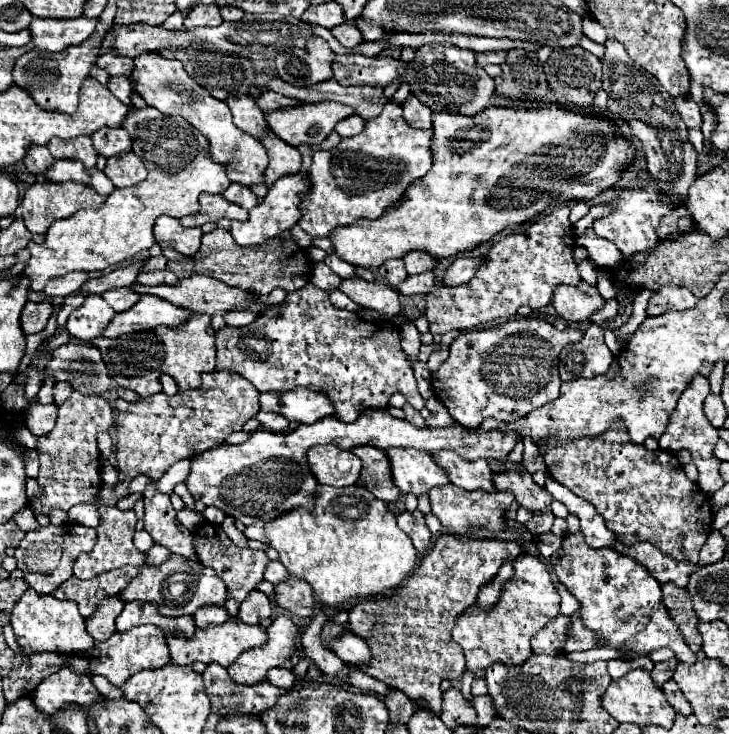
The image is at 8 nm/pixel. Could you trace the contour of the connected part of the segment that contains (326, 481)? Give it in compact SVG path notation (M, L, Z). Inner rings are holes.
M314 445L306 453L308 467L318 483L332 487L354 485L360 477L360 459L336 445Z

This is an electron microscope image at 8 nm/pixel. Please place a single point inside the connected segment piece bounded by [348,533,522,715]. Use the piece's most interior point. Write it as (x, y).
(408, 631)

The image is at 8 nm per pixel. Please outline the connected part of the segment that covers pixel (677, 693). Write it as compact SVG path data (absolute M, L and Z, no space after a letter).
M666 681L666 683L662 685L662 691L664 691L668 703L670 703L678 713L682 713L682 715L690 715L690 713L692 713L692 707L690 707L688 699L682 695L680 687L676 685L676 681Z

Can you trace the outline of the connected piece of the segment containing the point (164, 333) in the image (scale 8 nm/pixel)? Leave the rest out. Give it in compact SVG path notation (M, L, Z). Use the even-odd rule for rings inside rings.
M192 313L190 319L178 327L154 327L150 331L128 333L124 337L106 339L98 337L92 341L102 351L102 361L108 367L108 375L126 389L136 391L140 397L148 397L162 391L160 377L174 377L178 389L198 389L200 375L216 369L216 343L214 329L210 325L210 315Z

